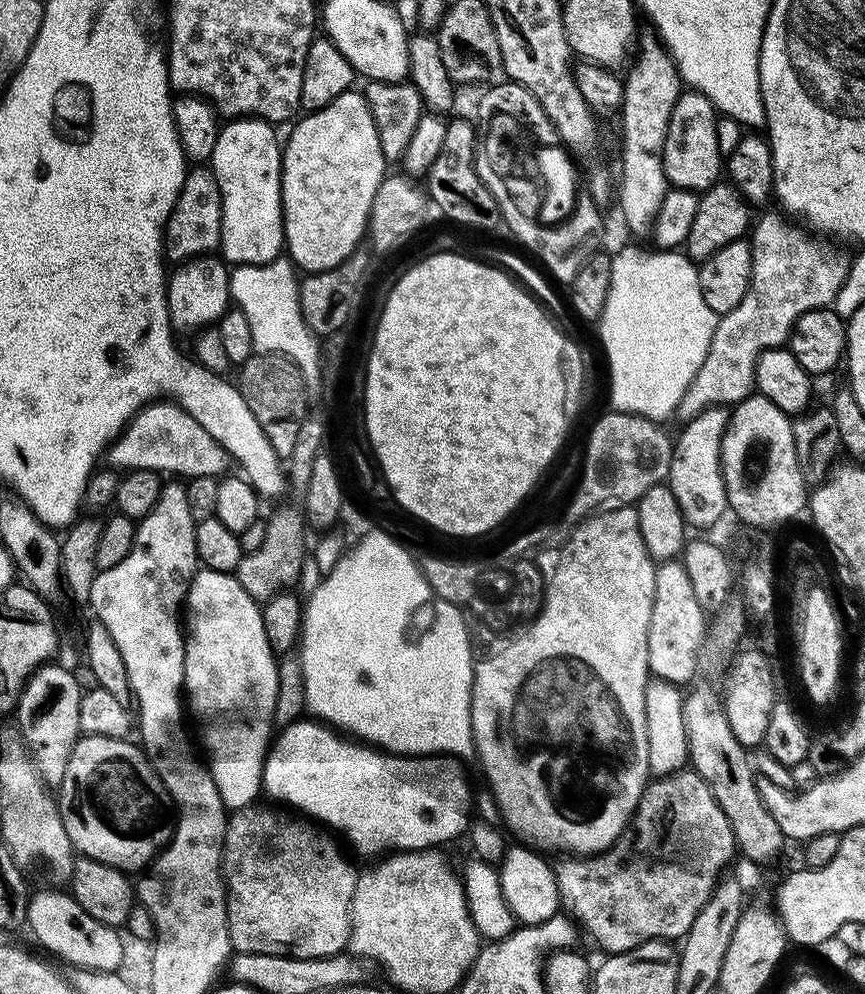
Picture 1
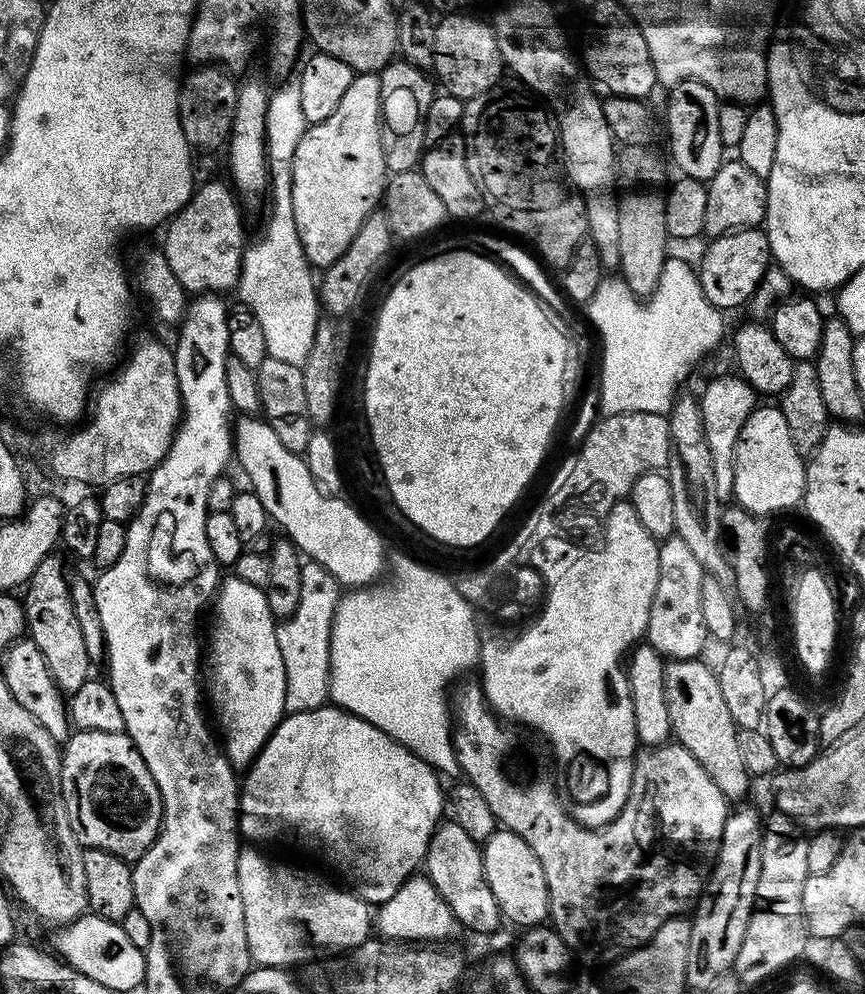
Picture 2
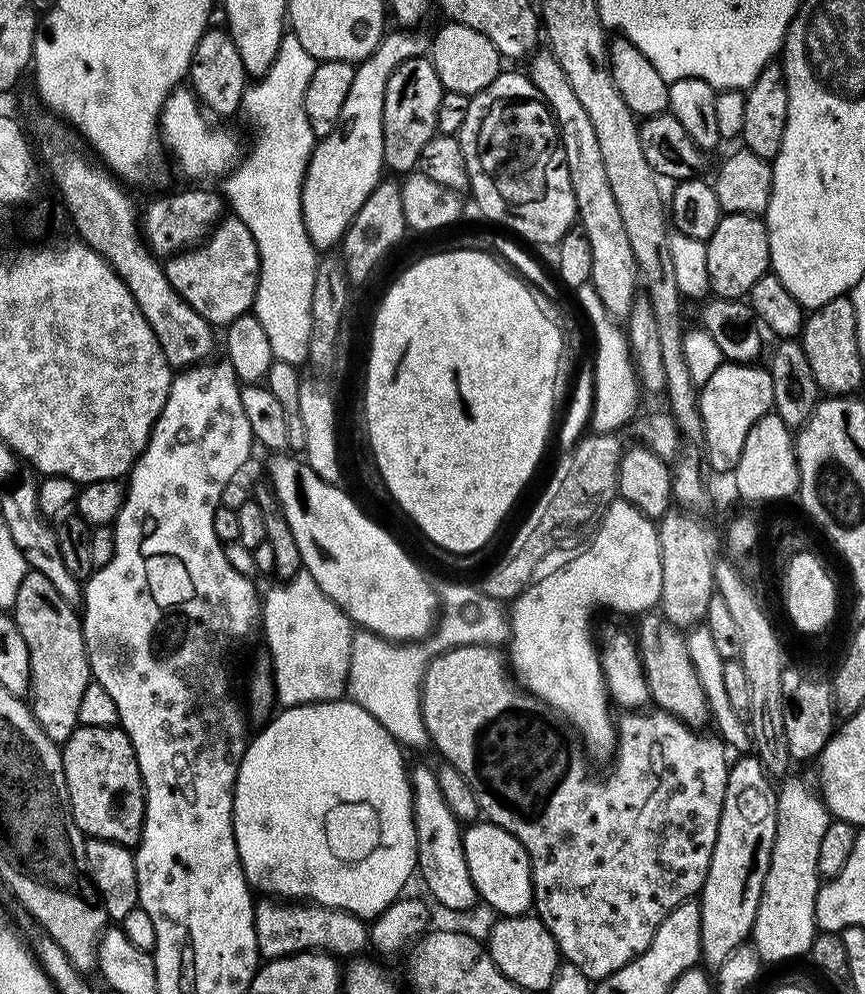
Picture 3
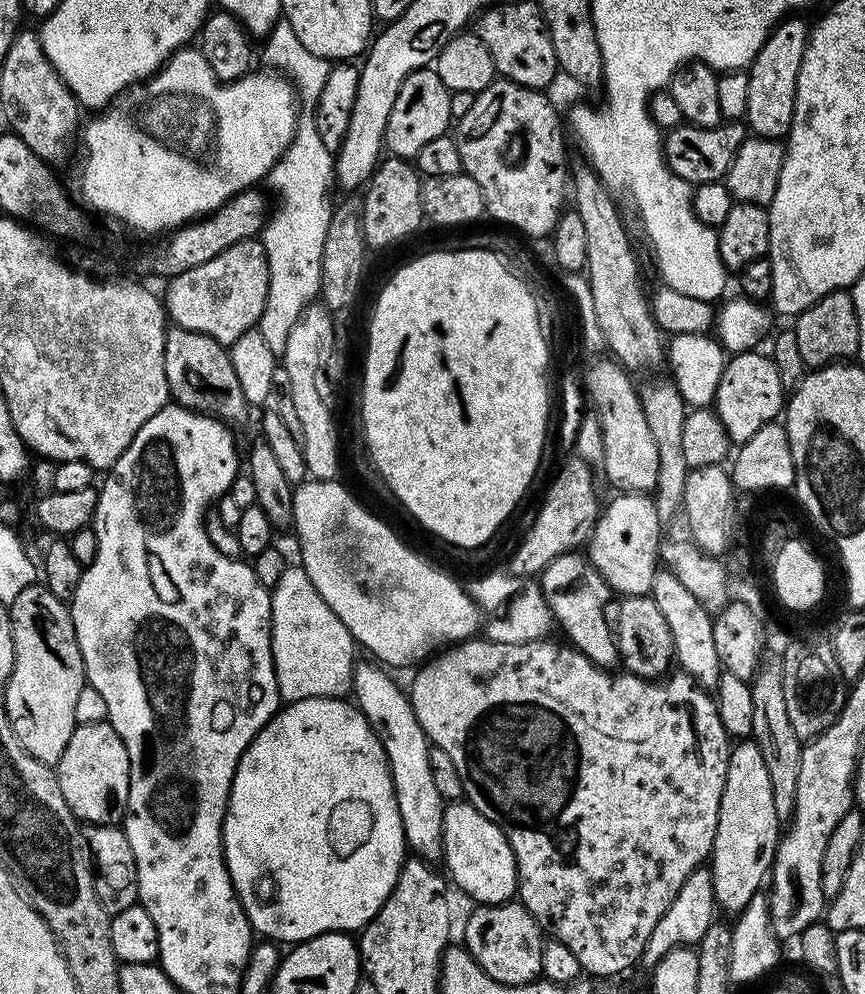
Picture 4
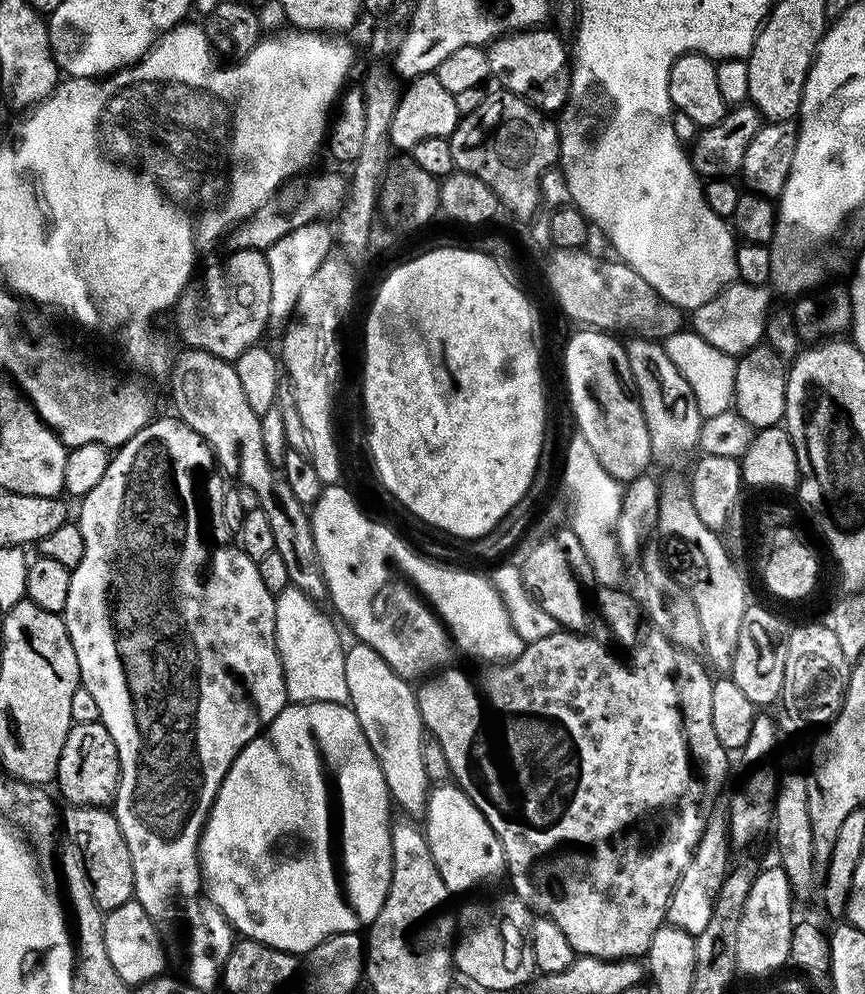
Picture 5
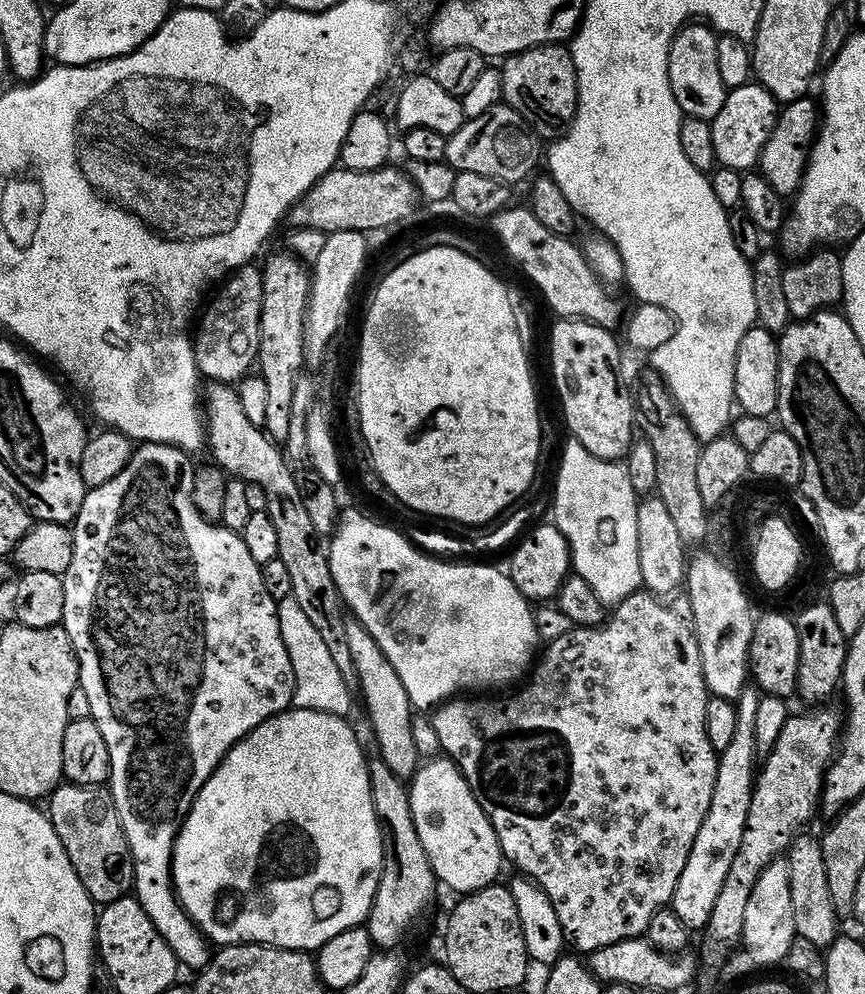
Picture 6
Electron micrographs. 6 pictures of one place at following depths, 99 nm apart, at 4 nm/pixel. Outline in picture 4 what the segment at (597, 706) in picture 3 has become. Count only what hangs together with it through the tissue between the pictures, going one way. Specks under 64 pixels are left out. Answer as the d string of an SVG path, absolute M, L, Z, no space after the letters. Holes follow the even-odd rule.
M625 492L616 494L609 504L607 501L603 505L596 527L587 541L586 555L613 593L624 596L647 596L651 593L658 571L658 553L662 539L660 528L662 522L651 495Z

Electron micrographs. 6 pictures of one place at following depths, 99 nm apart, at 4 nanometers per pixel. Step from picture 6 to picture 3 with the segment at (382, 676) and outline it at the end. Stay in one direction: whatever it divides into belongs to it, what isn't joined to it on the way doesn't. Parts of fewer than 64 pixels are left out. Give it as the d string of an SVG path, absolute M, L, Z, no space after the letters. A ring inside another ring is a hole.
M413 767L410 772L412 782L412 808L415 810L416 826L416 867L418 876L424 879L428 892L444 908L452 912L464 912L478 904L476 887L470 878L470 868L466 866L464 834L461 821L450 814L442 790L438 790L435 771Z

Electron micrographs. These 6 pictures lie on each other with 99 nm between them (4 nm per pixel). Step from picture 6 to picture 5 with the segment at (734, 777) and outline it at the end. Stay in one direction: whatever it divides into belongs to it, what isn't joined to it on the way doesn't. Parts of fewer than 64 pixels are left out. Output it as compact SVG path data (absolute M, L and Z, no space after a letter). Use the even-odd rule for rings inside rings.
M719 814L713 815L702 830L702 838L698 838L694 858L690 858L682 878L678 878L678 886L674 886L674 894L670 898L668 907L667 923L686 930L694 937L702 934L702 929L706 927L710 913L714 910L714 898L718 894L718 886L722 886L724 875L730 867L728 848L730 849L730 837L725 817Z

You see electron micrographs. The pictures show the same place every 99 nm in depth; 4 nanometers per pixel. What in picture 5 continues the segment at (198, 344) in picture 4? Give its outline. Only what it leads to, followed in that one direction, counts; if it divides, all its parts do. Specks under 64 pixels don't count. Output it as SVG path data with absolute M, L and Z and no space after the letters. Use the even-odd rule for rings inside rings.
M184 348L181 351L181 356L176 361L171 361L170 364L170 376L172 372L172 404L176 407L175 415L179 419L184 421L186 426L190 426L190 430L197 432L208 447L211 448L215 463L220 464L219 471L223 473L225 477L237 480L237 485L249 487L250 490L254 490L258 496L258 502L260 503L260 509L266 514L266 518L270 518L270 531L274 534L274 546L276 552L282 554L284 563L286 565L286 571L290 573L290 585L291 587L298 588L305 592L308 597L317 602L324 602L328 600L328 587L326 586L326 578L322 574L322 566L318 562L318 550L314 546L314 534L312 533L312 518L309 509L302 502L298 502L298 498L294 498L294 490L290 490L288 483L278 475L278 469L270 462L270 458L266 458L266 449L262 447L262 426L260 425L260 416L254 414L253 408L250 407L250 401L246 399L246 393L242 391L242 382L238 378L238 370L235 363L231 360L223 360L218 358L214 354L206 354L206 350L194 350L193 348Z

